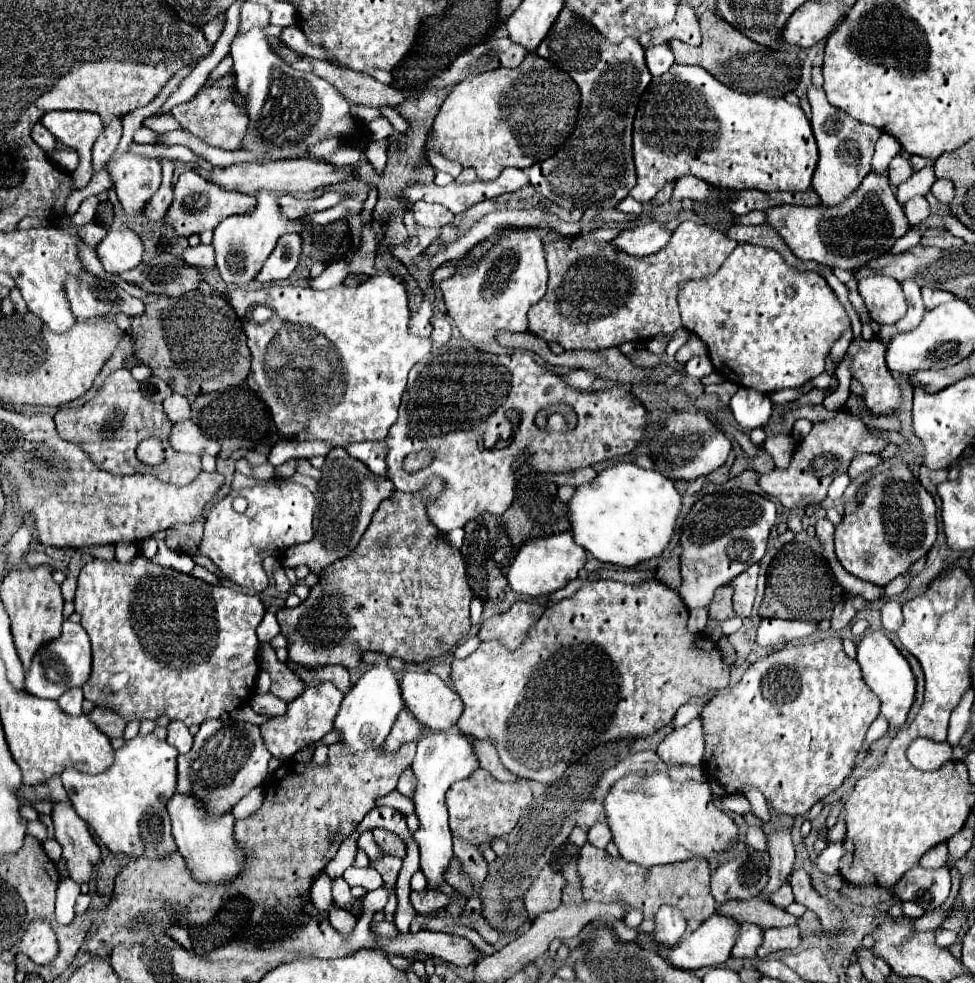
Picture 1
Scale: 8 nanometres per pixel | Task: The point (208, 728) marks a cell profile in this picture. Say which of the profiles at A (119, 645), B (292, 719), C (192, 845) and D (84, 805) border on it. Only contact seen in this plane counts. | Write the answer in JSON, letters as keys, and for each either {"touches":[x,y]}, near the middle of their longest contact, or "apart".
{"A":{"touches":[208,718]},"B":{"touches":[264,742]},"C":{"touches":[202,806]},"D":{"touches":[176,772]}}

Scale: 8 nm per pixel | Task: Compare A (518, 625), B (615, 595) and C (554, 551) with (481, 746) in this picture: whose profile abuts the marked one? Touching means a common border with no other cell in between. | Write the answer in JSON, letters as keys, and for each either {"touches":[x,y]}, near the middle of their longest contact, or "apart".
{"A":"apart","B":{"touches":[497,754]},"C":"apart"}

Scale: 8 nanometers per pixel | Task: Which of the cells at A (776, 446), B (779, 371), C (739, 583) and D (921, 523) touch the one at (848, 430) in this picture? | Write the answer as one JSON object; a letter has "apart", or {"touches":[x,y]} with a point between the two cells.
{"A":{"touches":[789,459]},"B":"apart","C":"apart","D":"apart"}

